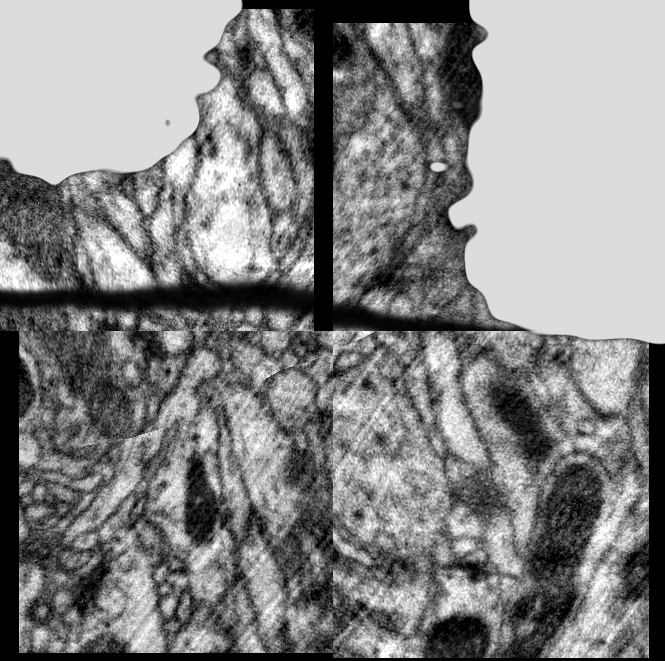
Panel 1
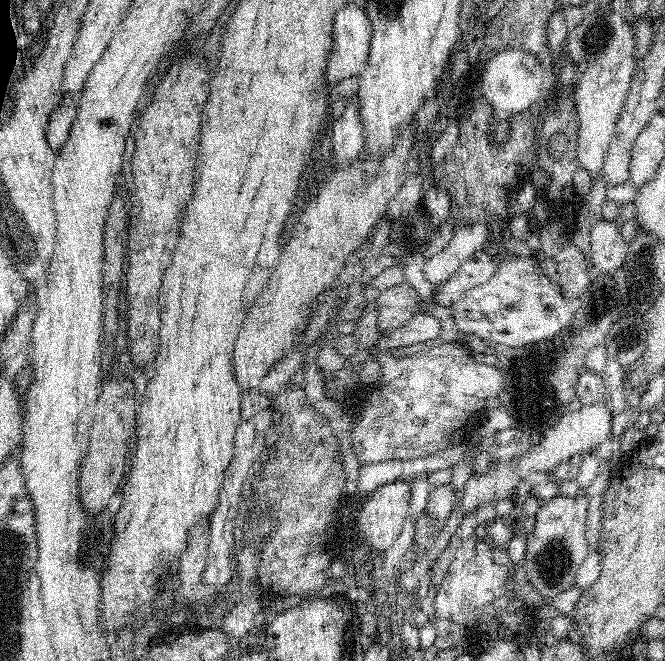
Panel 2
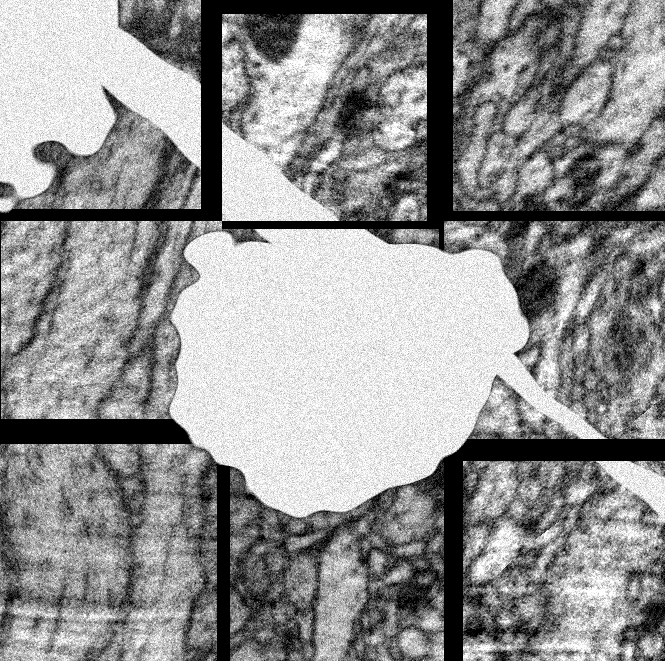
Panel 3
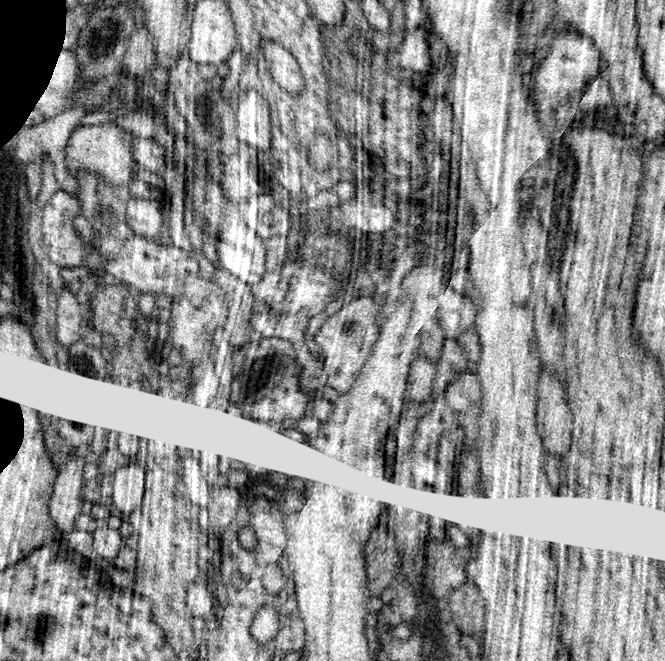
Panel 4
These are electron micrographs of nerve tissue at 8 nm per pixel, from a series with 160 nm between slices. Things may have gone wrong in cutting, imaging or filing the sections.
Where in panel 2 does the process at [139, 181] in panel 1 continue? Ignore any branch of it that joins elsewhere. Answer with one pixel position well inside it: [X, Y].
[609, 250]

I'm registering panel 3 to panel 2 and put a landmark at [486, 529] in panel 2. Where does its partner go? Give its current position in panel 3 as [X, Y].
[389, 591]

